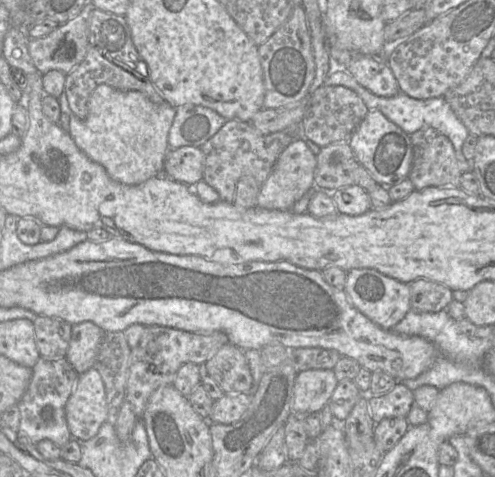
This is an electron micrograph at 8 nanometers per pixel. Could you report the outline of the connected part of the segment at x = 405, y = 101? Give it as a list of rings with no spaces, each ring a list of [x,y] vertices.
[[[330,57],[330,71],[329,75],[324,81],[327,86],[344,86],[353,90],[365,103],[369,110],[379,110],[391,122],[400,127],[408,135],[424,128],[431,127],[445,135],[452,142],[459,169],[462,173],[472,171],[472,163],[468,161],[462,151],[462,146],[465,139],[470,134],[465,125],[458,119],[450,105],[443,97],[429,98],[429,99],[415,99],[409,97],[403,92],[392,97],[377,96],[361,86],[355,78],[341,67],[332,67],[332,58]]]

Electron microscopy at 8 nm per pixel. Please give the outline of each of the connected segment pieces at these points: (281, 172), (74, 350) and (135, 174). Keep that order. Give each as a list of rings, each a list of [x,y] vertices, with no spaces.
[[[295,139],[280,153],[270,175],[261,185],[257,206],[267,210],[289,211],[314,186],[317,158],[306,143]]]
[[[90,321],[72,325],[72,334],[65,357],[78,374],[94,366],[105,333]]]
[[[107,84],[94,89],[87,108],[84,119],[70,115],[69,133],[77,147],[102,165],[112,180],[131,186],[164,175],[164,160],[170,149],[168,135],[176,108],[167,102],[155,104],[140,91],[122,91]]]

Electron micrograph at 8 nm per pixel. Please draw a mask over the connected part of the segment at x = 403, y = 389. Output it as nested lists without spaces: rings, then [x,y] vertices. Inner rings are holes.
[[[397,382],[395,386],[385,394],[363,394],[367,394],[369,410],[376,424],[385,418],[406,418],[414,403],[413,391],[402,382]]]

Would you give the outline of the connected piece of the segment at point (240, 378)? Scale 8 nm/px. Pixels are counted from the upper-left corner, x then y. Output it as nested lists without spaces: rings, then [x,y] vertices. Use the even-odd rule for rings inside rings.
[[[232,344],[222,346],[205,365],[208,375],[225,394],[249,393],[253,387],[244,351]]]

